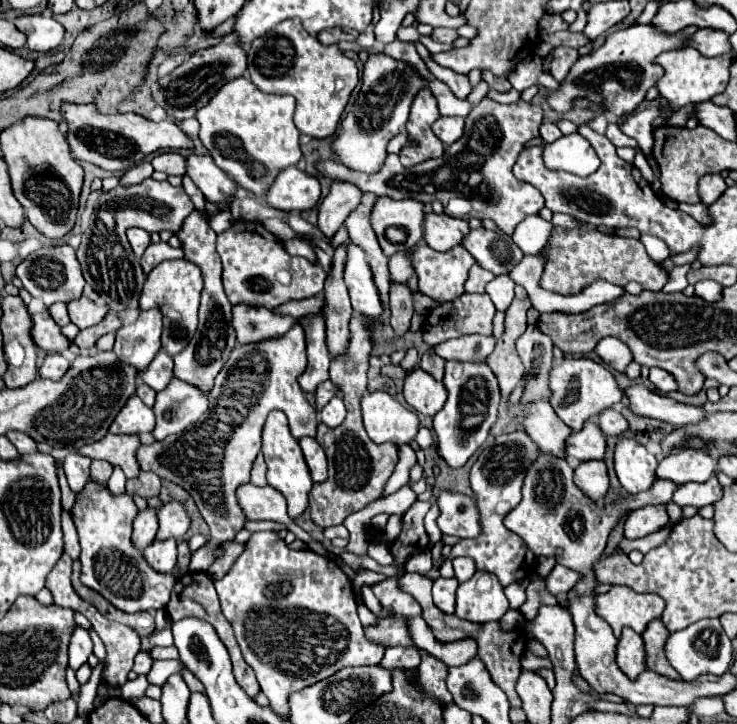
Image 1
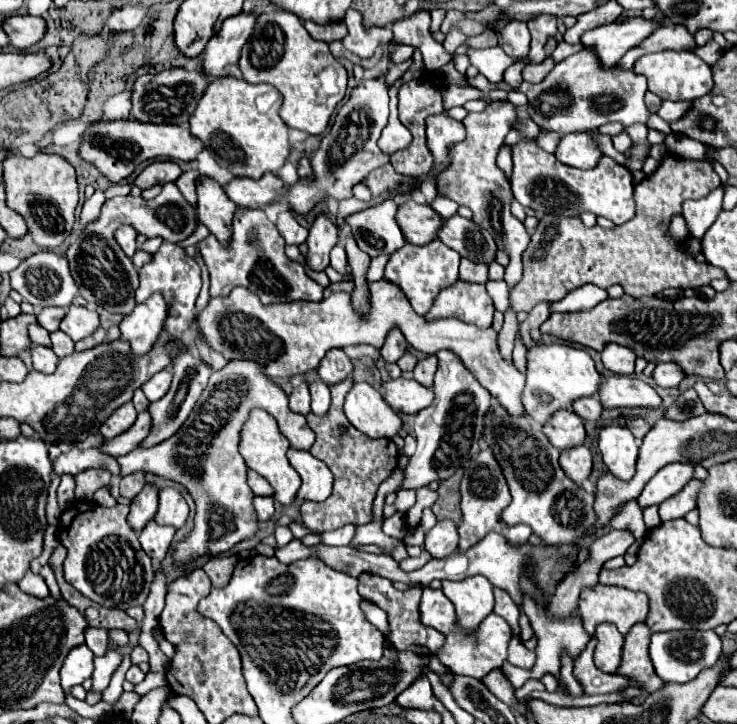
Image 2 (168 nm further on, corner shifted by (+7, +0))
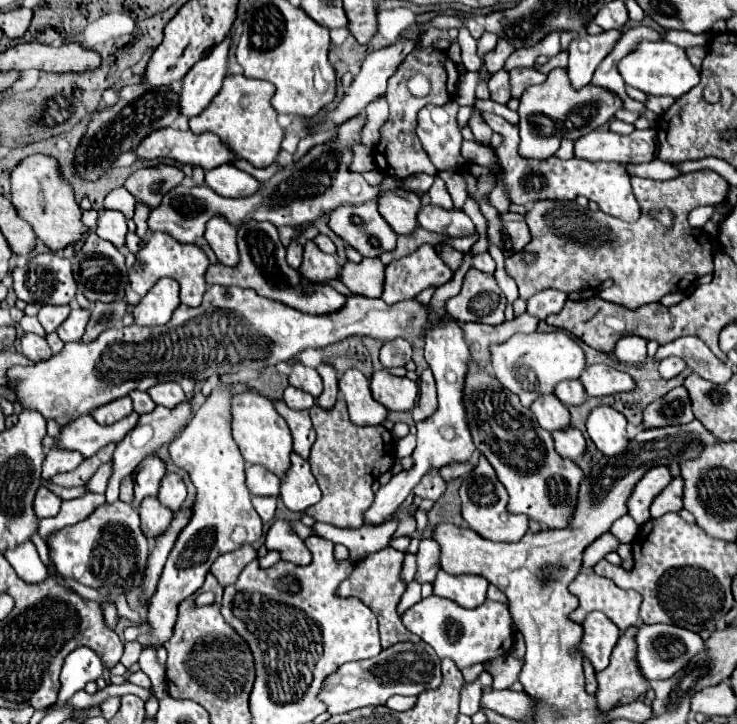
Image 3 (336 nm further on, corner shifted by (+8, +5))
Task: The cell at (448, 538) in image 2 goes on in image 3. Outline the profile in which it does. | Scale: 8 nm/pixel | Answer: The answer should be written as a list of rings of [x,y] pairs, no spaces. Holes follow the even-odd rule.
[[[423,539],[417,551],[417,581],[433,583],[439,569],[439,545],[433,539]]]

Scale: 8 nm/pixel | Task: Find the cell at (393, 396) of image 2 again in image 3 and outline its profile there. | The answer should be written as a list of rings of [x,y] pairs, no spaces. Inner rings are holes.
[[[375,371],[369,381],[373,399],[389,411],[409,411],[417,399],[417,383],[407,377],[395,377],[389,371]]]

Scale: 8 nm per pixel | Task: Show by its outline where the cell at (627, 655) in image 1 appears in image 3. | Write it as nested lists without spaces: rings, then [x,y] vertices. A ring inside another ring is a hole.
[[[589,613],[581,627],[583,637],[579,641],[577,653],[581,653],[583,659],[589,659],[595,671],[603,671],[609,665],[611,651],[617,645],[621,631],[615,629],[615,625],[611,625],[603,613]]]

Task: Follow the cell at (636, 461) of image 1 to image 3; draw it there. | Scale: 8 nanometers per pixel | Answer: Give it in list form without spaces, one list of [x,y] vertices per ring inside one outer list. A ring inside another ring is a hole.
[[[597,407],[587,417],[587,433],[591,441],[607,457],[617,455],[627,447],[629,441],[627,441],[625,425],[627,419],[611,407]]]

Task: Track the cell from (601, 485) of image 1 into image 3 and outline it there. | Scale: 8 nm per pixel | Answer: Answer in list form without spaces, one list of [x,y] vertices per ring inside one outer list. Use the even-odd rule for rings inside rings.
[[[567,427],[567,429],[561,429],[559,433],[551,433],[551,435],[553,435],[553,441],[555,441],[555,451],[561,457],[575,461],[579,455],[583,455],[585,439],[583,439],[579,429]]]

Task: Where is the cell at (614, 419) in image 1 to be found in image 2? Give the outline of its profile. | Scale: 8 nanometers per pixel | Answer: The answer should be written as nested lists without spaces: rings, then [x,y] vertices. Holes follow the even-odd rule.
[[[590,396],[590,398],[580,398],[576,400],[574,404],[574,412],[582,418],[582,420],[588,420],[588,422],[596,422],[600,420],[600,414],[602,414],[602,406],[600,406],[600,398],[598,396]]]

